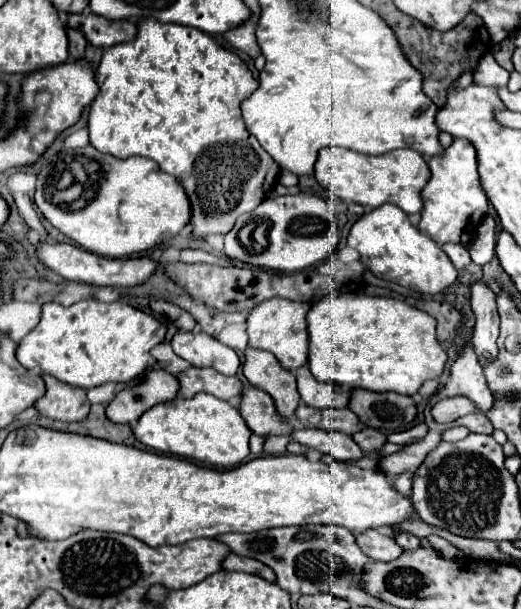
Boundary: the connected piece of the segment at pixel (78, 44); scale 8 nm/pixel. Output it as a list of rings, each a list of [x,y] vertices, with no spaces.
[[[66,27],[66,35],[68,35],[68,61],[80,59],[84,57],[84,47],[86,47],[86,39],[82,33],[78,33],[78,29]]]

